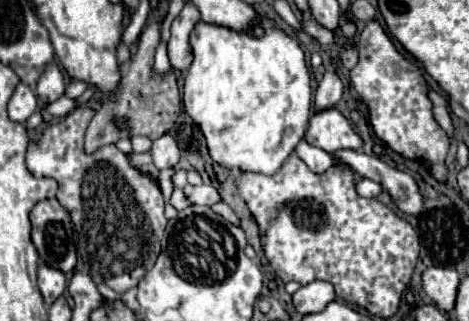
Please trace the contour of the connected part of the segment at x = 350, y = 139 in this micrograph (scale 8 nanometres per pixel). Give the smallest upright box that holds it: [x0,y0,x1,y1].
[305,109,363,153]

